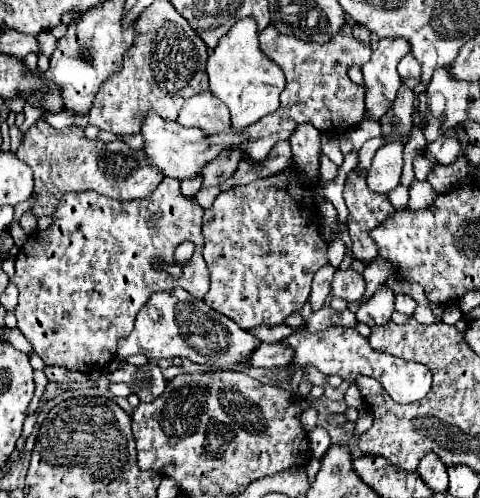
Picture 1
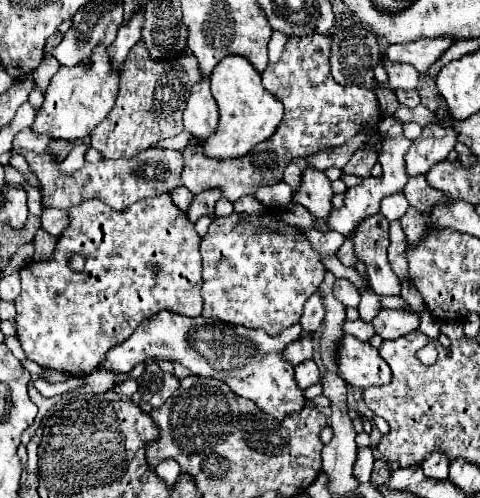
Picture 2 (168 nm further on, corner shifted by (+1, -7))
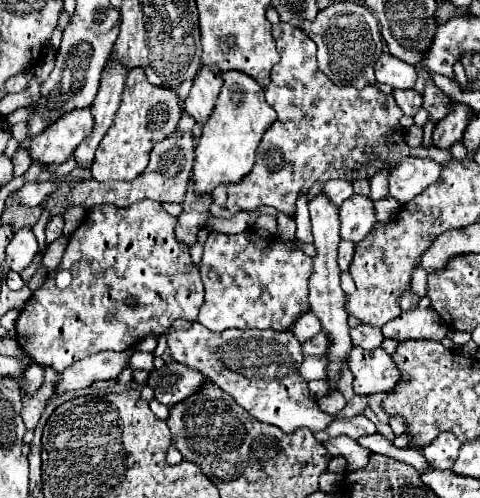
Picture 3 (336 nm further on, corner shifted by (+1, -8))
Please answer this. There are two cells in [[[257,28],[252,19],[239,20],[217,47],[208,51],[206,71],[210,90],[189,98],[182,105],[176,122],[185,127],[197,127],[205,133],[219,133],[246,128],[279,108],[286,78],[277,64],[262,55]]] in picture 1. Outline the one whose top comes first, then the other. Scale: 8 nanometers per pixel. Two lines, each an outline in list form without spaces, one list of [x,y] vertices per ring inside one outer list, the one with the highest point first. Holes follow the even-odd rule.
[[[252,19],[239,20],[217,47],[208,51],[206,71],[210,91],[229,109],[230,129],[234,130],[246,128],[275,112],[280,106],[280,94],[286,86],[283,71],[262,55],[257,28]]]
[[[210,90],[195,94],[182,105],[176,122],[185,127],[197,127],[205,133],[230,129],[230,112]]]

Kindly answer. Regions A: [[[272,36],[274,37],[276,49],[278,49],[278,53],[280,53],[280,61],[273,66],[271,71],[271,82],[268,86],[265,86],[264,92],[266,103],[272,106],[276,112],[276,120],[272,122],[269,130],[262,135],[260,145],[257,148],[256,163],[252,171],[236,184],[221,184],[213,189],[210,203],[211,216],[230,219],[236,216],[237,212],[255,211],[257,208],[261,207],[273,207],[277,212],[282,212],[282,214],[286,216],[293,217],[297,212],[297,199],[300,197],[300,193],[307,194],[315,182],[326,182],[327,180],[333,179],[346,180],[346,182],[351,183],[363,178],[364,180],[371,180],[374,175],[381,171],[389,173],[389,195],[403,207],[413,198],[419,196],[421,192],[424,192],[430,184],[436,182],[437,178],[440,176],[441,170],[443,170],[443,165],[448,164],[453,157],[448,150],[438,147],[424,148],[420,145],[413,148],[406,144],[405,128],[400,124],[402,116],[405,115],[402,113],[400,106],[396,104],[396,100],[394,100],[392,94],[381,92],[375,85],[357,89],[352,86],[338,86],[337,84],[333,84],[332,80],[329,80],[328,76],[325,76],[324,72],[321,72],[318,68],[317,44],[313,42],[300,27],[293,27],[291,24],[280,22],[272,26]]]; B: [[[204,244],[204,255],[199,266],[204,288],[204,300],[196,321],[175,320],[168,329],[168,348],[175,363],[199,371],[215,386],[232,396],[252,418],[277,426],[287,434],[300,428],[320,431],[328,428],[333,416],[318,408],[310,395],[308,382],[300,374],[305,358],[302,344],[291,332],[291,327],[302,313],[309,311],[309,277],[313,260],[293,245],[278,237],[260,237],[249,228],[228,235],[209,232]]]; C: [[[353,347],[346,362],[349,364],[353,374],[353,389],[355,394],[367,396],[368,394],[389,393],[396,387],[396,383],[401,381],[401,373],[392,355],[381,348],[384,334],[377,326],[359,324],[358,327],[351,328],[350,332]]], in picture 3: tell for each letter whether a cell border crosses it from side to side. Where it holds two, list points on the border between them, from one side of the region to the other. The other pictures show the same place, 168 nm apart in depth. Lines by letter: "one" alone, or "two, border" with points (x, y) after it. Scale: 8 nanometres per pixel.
A: two, border (442, 165), (430, 157), (409, 156), (404, 157), (391, 173)
B: two, border (196, 321), (199, 321), (211, 331), (216, 332), (227, 327), (290, 329)
C: two, border (353, 347), (358, 346), (365, 349), (380, 347)

